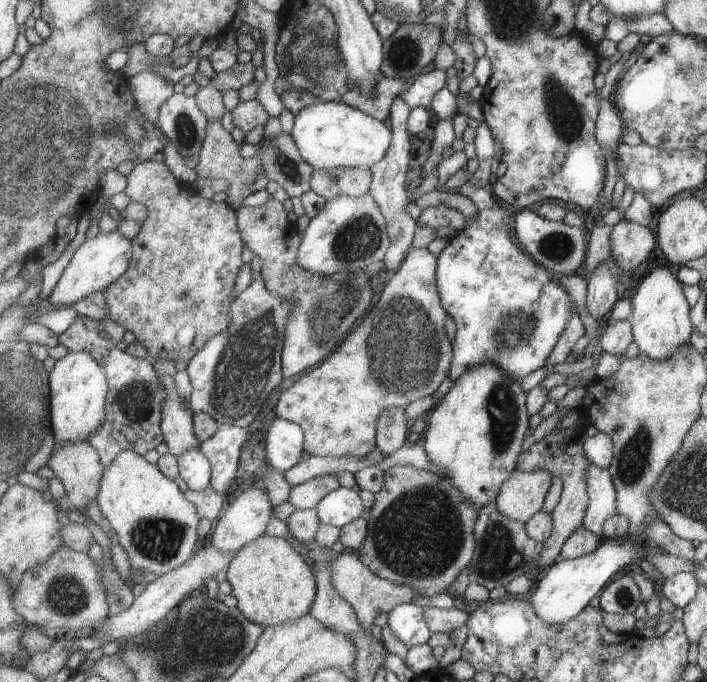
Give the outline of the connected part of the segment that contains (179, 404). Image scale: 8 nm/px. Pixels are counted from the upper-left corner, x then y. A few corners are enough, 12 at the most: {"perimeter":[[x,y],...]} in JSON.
{"perimeter":[[174,376],[160,378],[167,390],[161,420],[164,442],[181,458],[201,446],[195,412]]}

